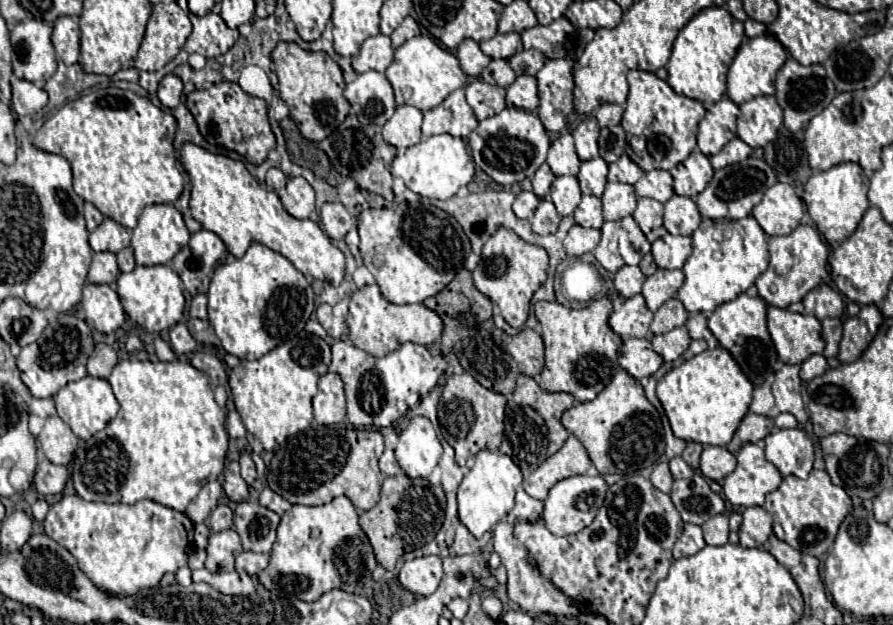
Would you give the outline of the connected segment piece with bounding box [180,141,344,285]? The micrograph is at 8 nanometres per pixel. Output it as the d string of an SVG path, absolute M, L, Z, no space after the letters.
M184 143L180 149L184 169L190 175L192 195L190 195L190 211L192 217L202 223L204 229L216 233L226 249L234 257L242 257L248 249L248 245L262 243L270 247L272 251L282 253L298 271L312 279L320 281L332 281L332 285L338 285L344 277L344 255L340 249L336 249L326 233L318 227L312 219L296 219L282 213L282 203L274 191L262 189L256 177L250 175L250 171L244 167L242 161L230 159L228 155L210 153L194 143Z

